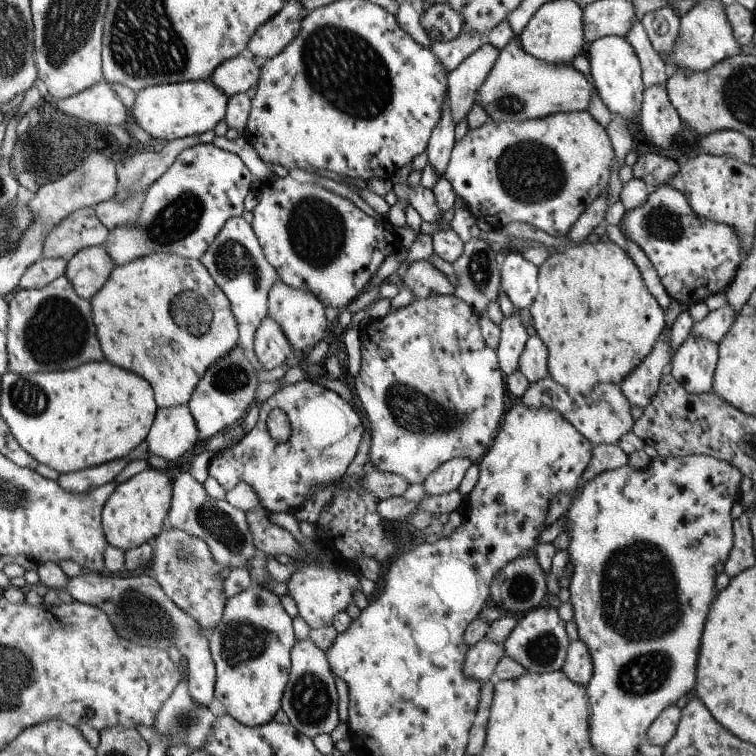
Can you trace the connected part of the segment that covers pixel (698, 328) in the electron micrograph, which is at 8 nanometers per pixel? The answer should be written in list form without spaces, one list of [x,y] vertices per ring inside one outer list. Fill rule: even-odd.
[[[726,303],[723,307],[709,311],[700,321],[694,320],[689,335],[718,343],[733,324],[736,314],[736,310]]]

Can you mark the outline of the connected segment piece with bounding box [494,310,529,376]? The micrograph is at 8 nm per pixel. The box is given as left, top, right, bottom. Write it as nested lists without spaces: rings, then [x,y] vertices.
[[[517,310],[513,311],[511,316],[503,317],[498,327],[500,337],[494,351],[500,371],[503,376],[507,376],[517,369],[519,355],[529,336],[519,319]]]

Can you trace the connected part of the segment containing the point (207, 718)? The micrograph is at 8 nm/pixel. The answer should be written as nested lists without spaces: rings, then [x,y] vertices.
[[[185,680],[177,683],[177,686],[171,691],[167,700],[156,712],[156,717],[150,724],[155,736],[167,736],[167,747],[175,745],[185,745],[190,751],[199,751],[206,741],[206,736],[212,729],[213,721],[216,719],[209,708],[199,703],[194,703],[188,693],[188,684]]]

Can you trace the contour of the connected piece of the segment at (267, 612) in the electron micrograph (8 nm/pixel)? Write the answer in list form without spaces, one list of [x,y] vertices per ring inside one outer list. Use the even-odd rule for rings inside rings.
[[[252,580],[250,582],[250,585],[245,590],[235,593],[232,597],[229,597],[226,600],[221,615],[221,620],[219,620],[219,622],[213,627],[213,630],[208,633],[207,637],[209,652],[214,664],[214,671],[216,674],[214,680],[214,698],[216,698],[219,702],[221,702],[221,704],[223,704],[223,708],[225,708],[226,714],[231,718],[234,718],[237,722],[240,722],[242,725],[245,725],[246,727],[256,727],[265,724],[266,722],[269,722],[271,719],[273,719],[273,715],[280,708],[280,700],[283,694],[283,689],[285,688],[285,683],[288,679],[288,672],[290,667],[290,650],[296,641],[296,639],[293,637],[291,619],[285,613],[285,611],[283,611],[283,608],[279,603],[278,596],[269,590],[261,588]]]

